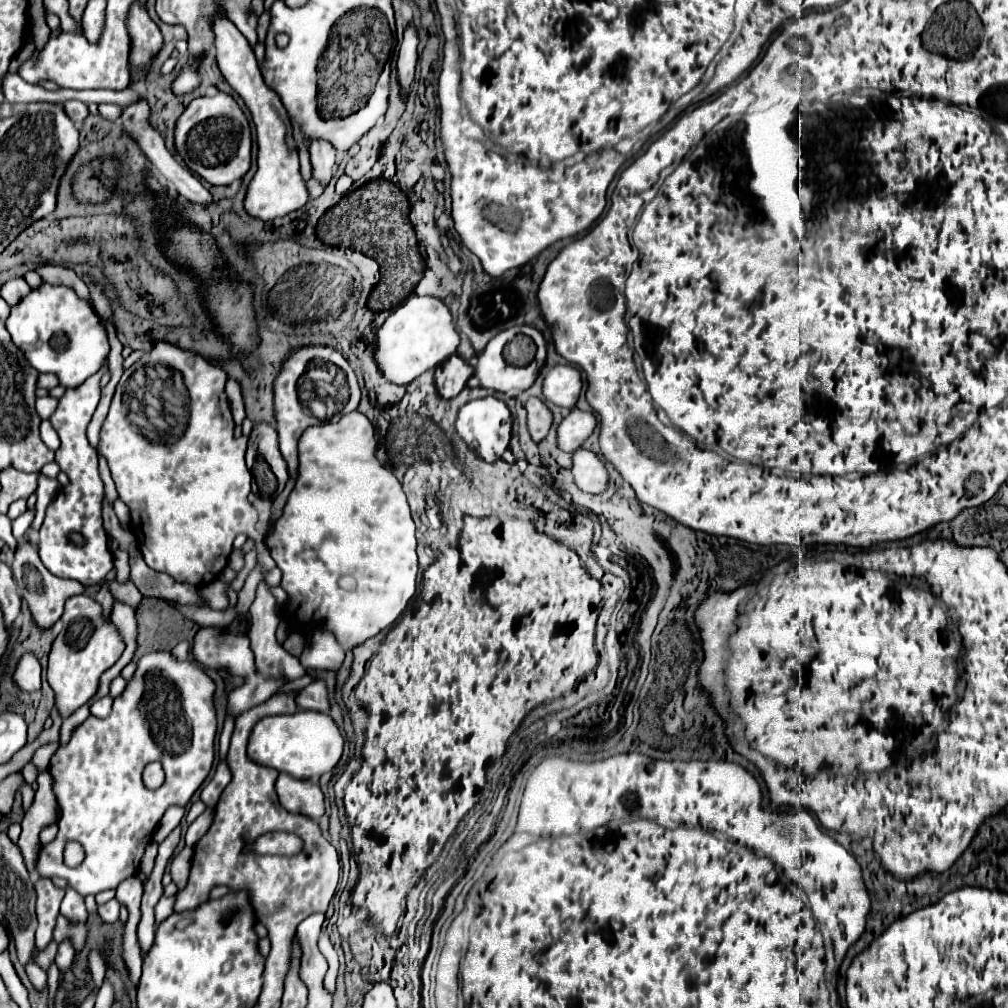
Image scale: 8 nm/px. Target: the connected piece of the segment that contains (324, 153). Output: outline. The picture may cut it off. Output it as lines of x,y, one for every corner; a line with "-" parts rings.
313,141
309,147
313,179
317,179
323,187
329,185
335,169
335,149
327,141

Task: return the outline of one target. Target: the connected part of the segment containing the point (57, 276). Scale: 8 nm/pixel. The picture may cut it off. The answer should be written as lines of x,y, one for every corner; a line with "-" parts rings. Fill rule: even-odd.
45,265
45,267
39,267
37,271
47,283
69,285
71,289
75,289
75,293
79,293
81,299
87,299
87,303
91,307
91,295
87,295
87,285
71,269
65,269
65,267
59,267
59,265

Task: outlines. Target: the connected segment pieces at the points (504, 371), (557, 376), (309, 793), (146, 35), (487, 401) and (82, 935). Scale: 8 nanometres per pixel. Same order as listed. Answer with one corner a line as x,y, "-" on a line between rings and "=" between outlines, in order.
511,327
501,333
497,333
477,355
477,365
475,365
475,379
479,381
479,387
517,395
519,391
525,391
533,385
537,373
539,373
539,363
531,363
529,367
511,367
505,363
501,351
503,345
515,337
515,333
525,333
531,339
535,339
537,345
545,345
543,335
535,327
=
555,365
543,379
543,395
559,407
575,407
581,393
581,373
571,365
=
279,775
275,781
275,791
279,803
299,815
307,815
315,821
325,813
325,797
317,781
311,779
291,779
291,775
=
135,1
127,19
129,35
133,41
131,47
131,69
141,69
155,51
163,47
163,35
159,27
149,19
147,11
=
495,397
475,399
475,401
469,401
467,405
463,405
459,409
455,431
457,431
459,439
463,439
463,443
467,443
469,451
473,451
475,455
483,457
487,463
493,463
509,447
509,439
511,439
511,413
509,413
507,405
503,401
499,401
499,399
495,399
=
59,915
59,917
57,917
57,925
55,925
53,937
55,937
57,943
71,941
75,948
75,955
77,955
77,953
81,953
85,941
87,941
86,923
71,923
67,917

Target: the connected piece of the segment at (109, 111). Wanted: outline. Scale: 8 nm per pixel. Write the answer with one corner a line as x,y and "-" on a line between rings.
101,103
101,105
97,105
97,109
99,109
99,115
105,117
107,121
117,121
123,113
123,107
113,105
113,103

